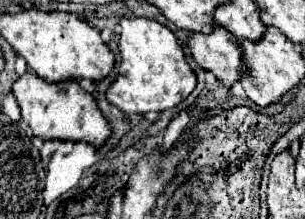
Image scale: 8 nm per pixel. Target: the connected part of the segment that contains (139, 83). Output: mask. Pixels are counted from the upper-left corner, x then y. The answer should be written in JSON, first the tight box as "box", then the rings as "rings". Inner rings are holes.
{"box":[107,19,197,115],"rings":[[[121,19],[121,75],[107,91],[107,101],[117,105],[123,113],[145,115],[149,111],[165,111],[177,107],[189,97],[197,85],[195,71],[185,59],[185,51],[171,29],[153,19]]]}

